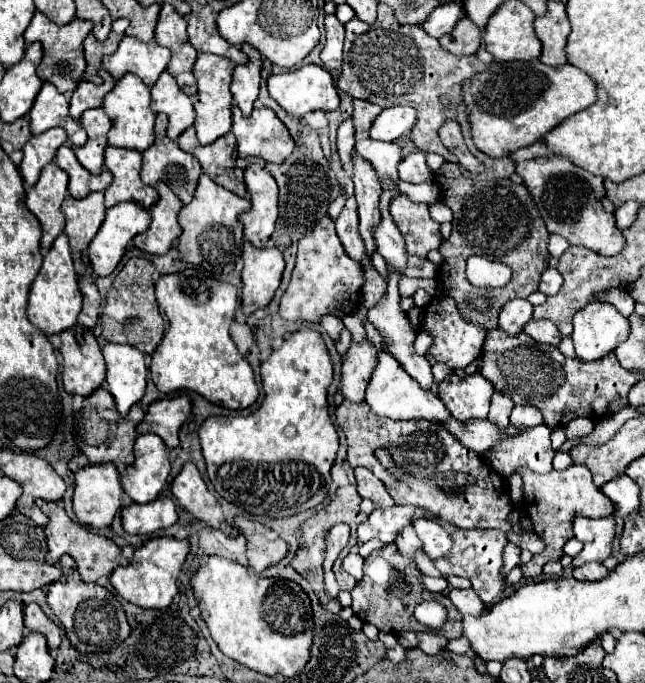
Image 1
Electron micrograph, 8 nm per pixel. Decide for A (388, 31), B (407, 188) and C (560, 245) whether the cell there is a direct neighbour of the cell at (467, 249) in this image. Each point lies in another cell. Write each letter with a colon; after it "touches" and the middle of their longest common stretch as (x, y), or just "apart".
A: touches (493, 179)
B: touches (439, 188)
C: touches (547, 244)

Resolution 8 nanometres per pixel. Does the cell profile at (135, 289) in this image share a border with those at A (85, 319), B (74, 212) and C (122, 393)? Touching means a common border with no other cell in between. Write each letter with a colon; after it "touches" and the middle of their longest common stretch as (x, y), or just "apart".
A: touches (100, 311)
B: apart
C: touches (126, 343)

